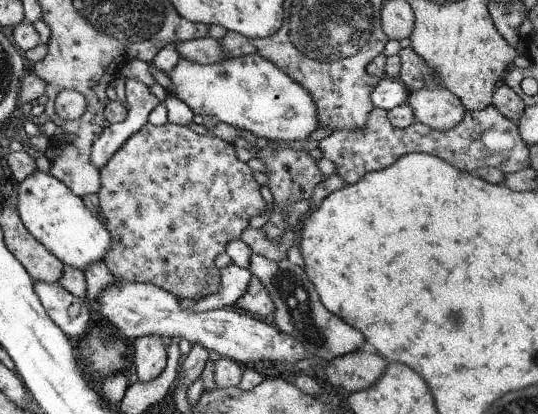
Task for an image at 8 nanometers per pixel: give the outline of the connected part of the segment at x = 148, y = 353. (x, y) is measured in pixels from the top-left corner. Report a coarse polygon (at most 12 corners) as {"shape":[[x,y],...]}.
{"shape":[[158,335],[135,338],[133,380],[155,379],[165,369]]}

